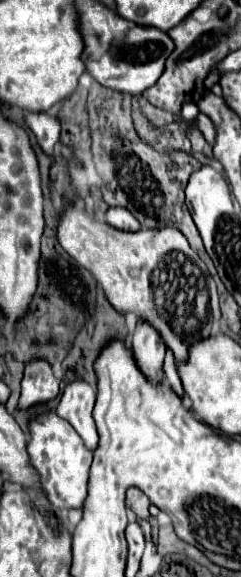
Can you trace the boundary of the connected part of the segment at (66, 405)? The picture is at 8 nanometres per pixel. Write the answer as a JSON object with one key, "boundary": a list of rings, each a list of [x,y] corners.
{"boundary":[[[71,381],[65,385],[61,401],[57,405],[57,415],[69,421],[81,435],[85,445],[93,451],[97,447],[97,429],[91,417],[95,405],[95,389],[87,381]]]}

